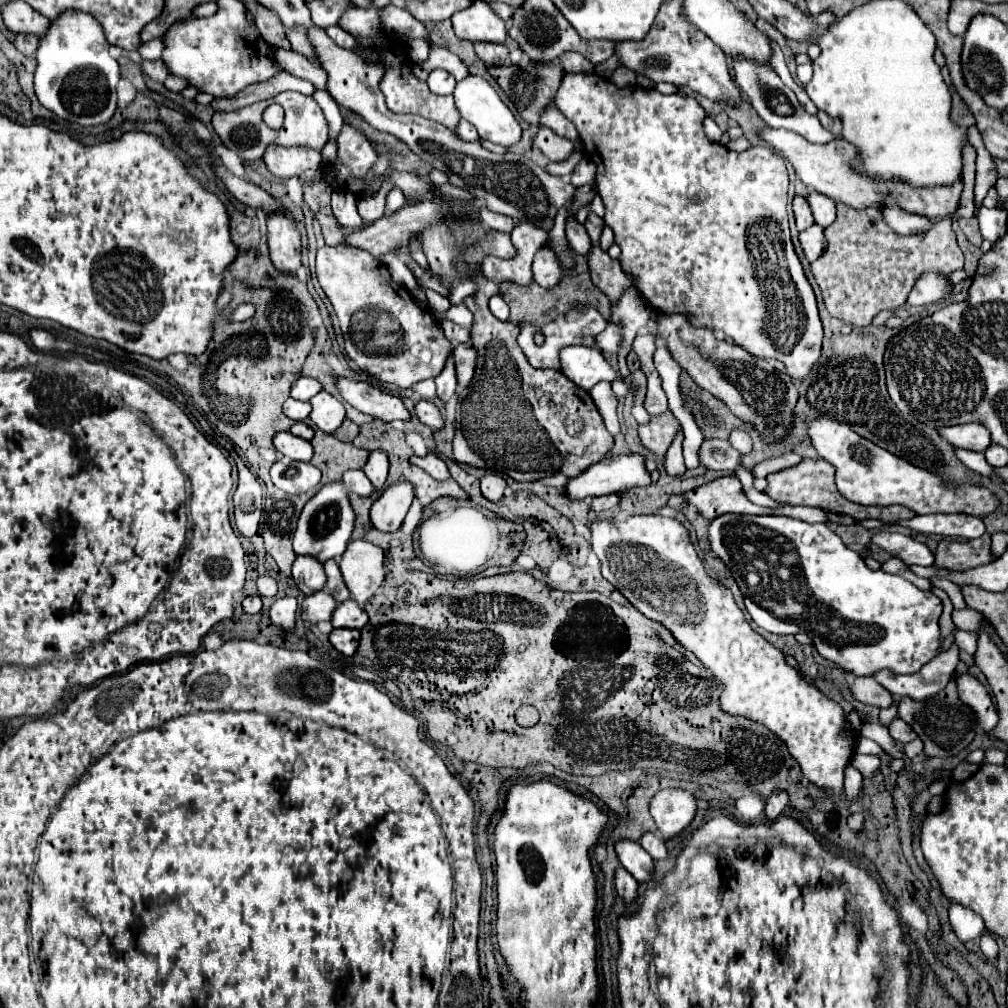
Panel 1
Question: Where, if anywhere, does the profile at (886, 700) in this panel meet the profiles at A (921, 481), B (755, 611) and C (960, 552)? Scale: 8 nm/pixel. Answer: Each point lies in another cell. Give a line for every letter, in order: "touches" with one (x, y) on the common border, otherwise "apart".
A: apart
B: touches (862, 676)
C: apart

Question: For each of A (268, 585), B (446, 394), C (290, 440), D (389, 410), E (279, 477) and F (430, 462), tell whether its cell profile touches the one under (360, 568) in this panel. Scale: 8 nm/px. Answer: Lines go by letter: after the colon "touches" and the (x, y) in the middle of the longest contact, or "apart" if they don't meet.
A: apart
B: apart
C: apart
D: apart
E: apart
F: apart

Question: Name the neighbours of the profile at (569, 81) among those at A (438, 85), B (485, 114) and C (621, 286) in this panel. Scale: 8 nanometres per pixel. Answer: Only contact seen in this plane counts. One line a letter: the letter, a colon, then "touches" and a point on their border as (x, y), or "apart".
A: apart
B: apart
C: touches (628, 273)

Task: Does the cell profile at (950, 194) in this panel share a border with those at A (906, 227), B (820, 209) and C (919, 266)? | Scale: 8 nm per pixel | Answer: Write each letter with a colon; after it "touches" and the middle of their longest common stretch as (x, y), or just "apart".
A: touches (913, 212)
B: apart
C: touches (940, 217)

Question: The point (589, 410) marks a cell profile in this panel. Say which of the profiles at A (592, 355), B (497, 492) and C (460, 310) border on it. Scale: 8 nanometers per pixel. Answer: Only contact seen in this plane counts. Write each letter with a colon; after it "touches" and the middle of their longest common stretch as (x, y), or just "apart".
A: touches (573, 381)
B: touches (498, 474)
C: touches (471, 314)

